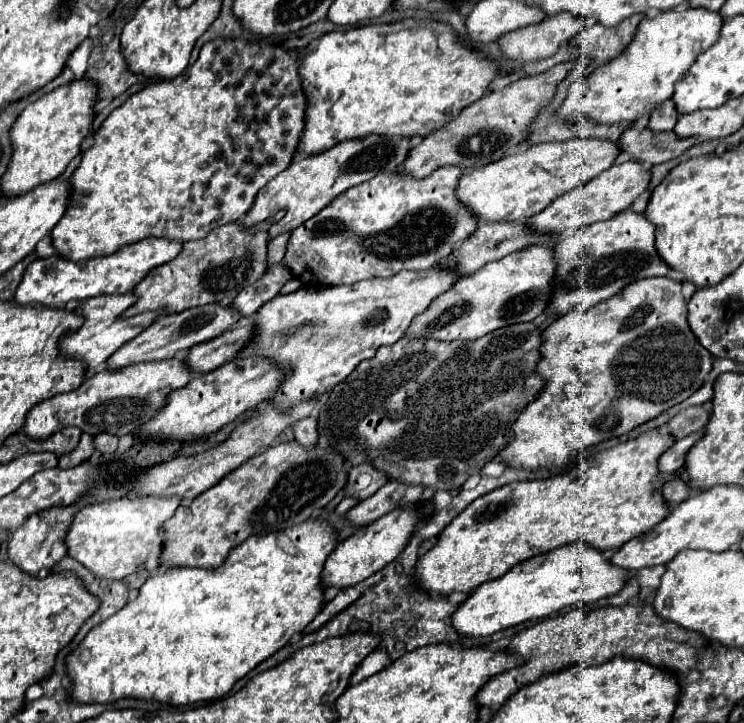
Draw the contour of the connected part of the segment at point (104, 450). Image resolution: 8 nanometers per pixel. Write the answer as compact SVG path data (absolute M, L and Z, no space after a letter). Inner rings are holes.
M99 433L99 435L93 437L93 443L95 443L95 449L97 449L101 455L113 455L113 453L117 451L119 437L109 435L109 433Z

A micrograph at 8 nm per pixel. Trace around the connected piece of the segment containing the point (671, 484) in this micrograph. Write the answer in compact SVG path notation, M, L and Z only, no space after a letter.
M673 477L671 481L665 483L663 497L665 497L669 507L675 507L675 505L679 505L681 501L685 501L689 497L689 485L681 477Z

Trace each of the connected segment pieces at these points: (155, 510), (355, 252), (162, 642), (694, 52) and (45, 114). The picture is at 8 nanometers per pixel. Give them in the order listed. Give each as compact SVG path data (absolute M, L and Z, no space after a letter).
M123 497L113 501L103 501L81 509L69 529L65 539L69 547L69 557L77 559L91 573L103 579L123 579L139 569L159 567L159 557L163 551L161 527L183 503L181 497Z
M441 167L433 175L417 179L405 173L385 173L345 191L329 207L319 211L313 219L299 225L289 239L283 263L305 287L351 285L363 279L393 277L399 271L423 271L437 261L449 257L453 247L467 239L477 229L477 219L457 203L457 179L465 173L463 167Z
M307 519L297 527L287 527L287 533L250 536L229 553L221 569L161 569L145 581L135 601L129 601L117 615L93 627L83 643L67 657L73 699L81 703L111 703L123 697L143 697L161 703L169 701L175 707L221 699L241 677L277 653L319 615L325 605L321 571L337 541L339 535L333 525Z
M693 9L687 11L663 11L655 19L643 19L637 35L629 47L605 67L599 67L589 79L577 79L565 103L559 107L559 115L567 123L575 123L581 115L597 123L621 123L649 117L649 113L663 101L671 99L675 83L685 77L697 55L709 49L723 27L719 11Z
M73 79L49 93L43 93L37 101L29 103L11 127L13 155L7 173L1 179L1 193L13 197L33 187L57 179L67 165L83 151L83 139L91 133L97 87L89 79Z

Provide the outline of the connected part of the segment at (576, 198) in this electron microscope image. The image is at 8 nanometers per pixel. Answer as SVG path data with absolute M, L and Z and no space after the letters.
M633 161L617 163L611 169L597 175L587 185L581 185L581 187L557 197L547 209L543 209L541 213L537 213L535 217L529 219L529 227L537 229L541 233L561 233L561 235L567 233L567 235L571 235L571 233L579 231L581 227L611 219L619 211L627 209L629 205L633 205L633 201L641 193L647 191L649 183L651 183L651 169L649 167L645 167L641 163L633 163Z

